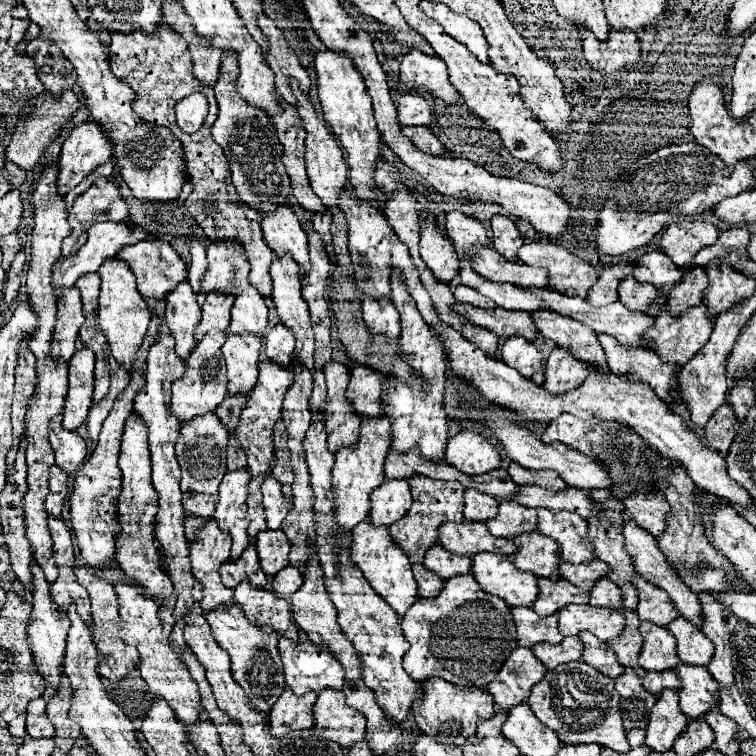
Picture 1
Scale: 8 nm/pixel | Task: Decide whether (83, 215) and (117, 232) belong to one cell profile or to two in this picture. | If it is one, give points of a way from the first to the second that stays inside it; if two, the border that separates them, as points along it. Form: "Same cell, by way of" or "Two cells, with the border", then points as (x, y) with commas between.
Two cells, with the border (60, 259), (71, 257), (77, 250), (80, 250), (87, 241), (88, 229), (96, 223), (111, 221), (131, 224)

